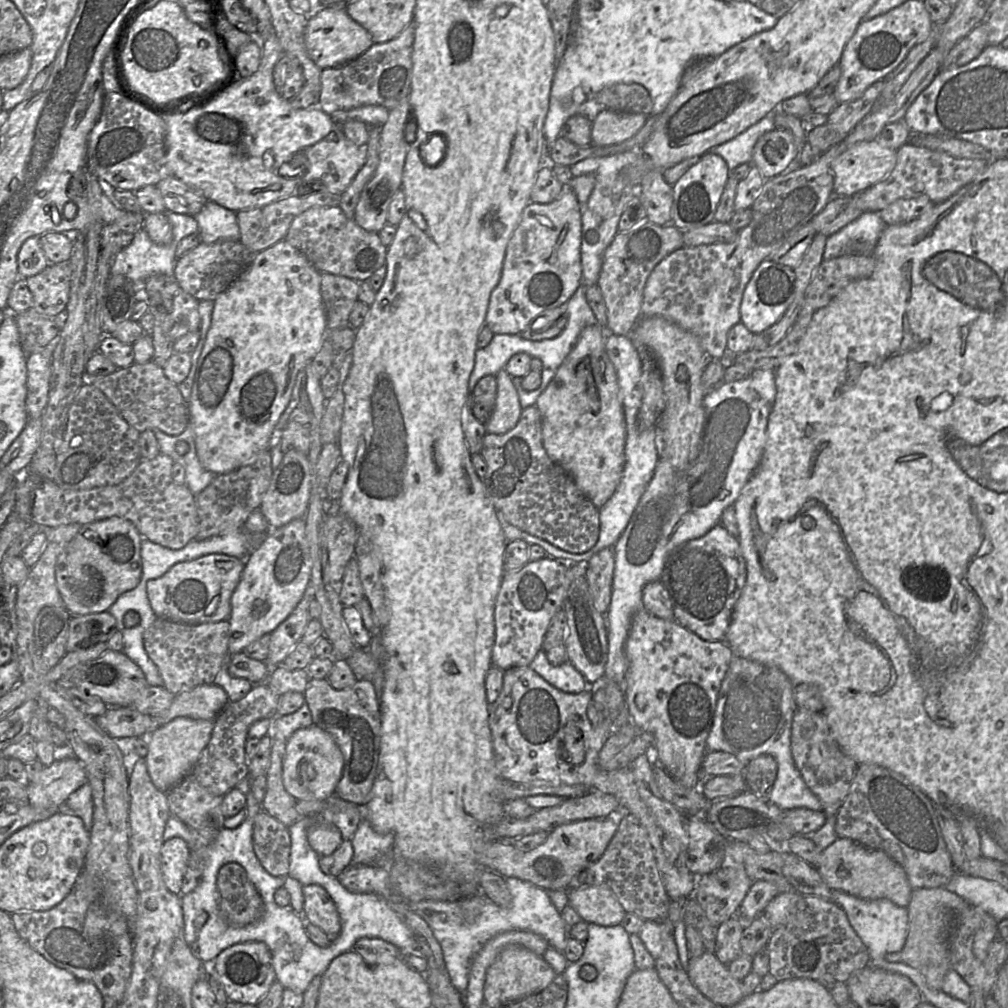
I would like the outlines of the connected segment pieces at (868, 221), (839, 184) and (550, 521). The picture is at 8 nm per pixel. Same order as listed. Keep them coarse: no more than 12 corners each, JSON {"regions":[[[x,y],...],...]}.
{"regions":[[[867,211],[827,237],[823,260],[870,253],[886,227]],[[859,142],[832,164],[834,196],[886,178],[896,150]],[[536,405],[484,436],[482,480],[509,523],[573,554],[599,509],[542,445]]]}

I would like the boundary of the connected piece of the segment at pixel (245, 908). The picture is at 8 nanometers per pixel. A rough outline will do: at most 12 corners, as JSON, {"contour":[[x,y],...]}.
{"contour":[[240,864],[217,877],[220,911],[243,927],[263,917],[263,900]]}

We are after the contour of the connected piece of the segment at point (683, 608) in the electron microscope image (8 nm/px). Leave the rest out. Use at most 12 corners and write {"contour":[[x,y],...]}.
{"contour":[[718,524],[675,547],[659,581],[674,620],[724,642],[746,577]]}

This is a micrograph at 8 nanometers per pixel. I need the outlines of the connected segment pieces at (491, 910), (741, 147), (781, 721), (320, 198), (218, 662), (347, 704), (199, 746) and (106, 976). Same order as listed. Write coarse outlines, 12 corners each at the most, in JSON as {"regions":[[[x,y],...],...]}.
{"regions":[[[505,878],[507,908],[482,893],[409,903],[463,996],[474,956],[512,930],[563,952],[568,928],[546,890]],[[766,115],[733,139],[709,152],[730,171],[751,164],[756,142],[774,129]],[[733,654],[706,749],[773,756],[768,798],[821,810],[791,753],[798,708],[779,668]],[[324,190],[237,212],[240,242],[258,253],[285,239],[312,207],[336,207]],[[159,618],[144,649],[174,695],[215,682],[229,622]],[[309,679],[313,725],[343,754],[334,795],[366,804],[381,713],[373,683]],[[177,717],[148,735],[145,762],[167,793],[192,772],[214,720]],[[81,871],[47,911],[15,912],[46,960],[121,1002],[132,924]]]}

